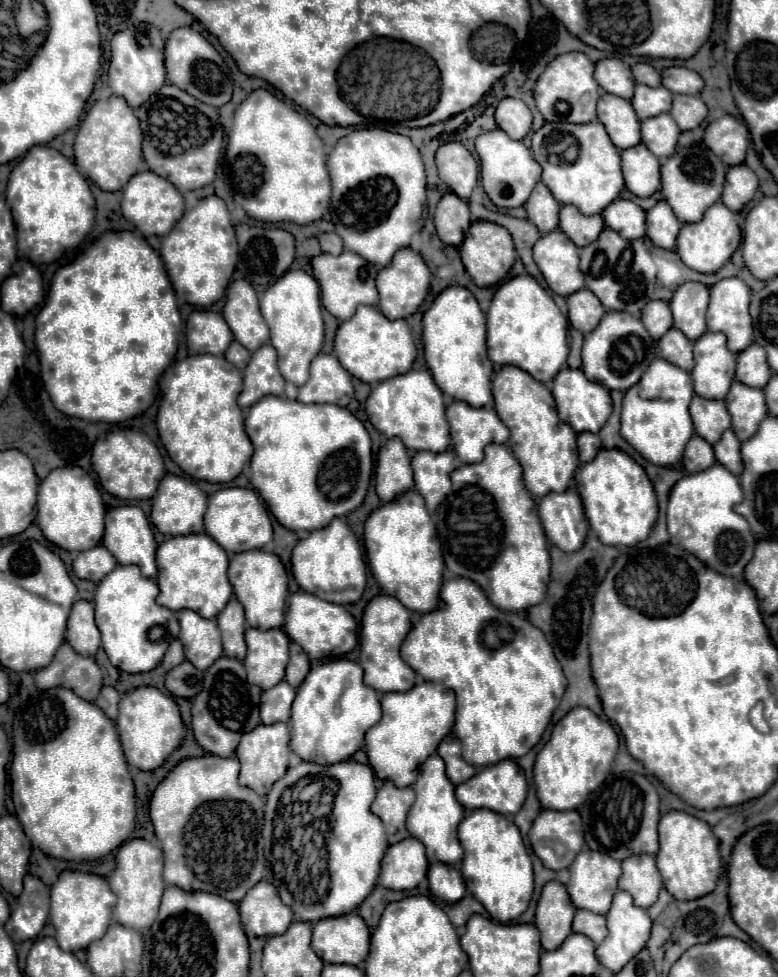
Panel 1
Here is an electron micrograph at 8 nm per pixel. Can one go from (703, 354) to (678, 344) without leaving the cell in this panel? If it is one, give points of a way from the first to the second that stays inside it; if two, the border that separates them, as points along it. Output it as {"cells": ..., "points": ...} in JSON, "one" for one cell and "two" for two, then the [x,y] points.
{"cells":"two","points":[[691,373],[695,366],[695,360],[693,355],[693,341]]}

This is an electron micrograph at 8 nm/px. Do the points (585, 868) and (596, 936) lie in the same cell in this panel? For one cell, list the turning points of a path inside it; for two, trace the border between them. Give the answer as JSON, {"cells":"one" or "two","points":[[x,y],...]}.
{"cells":"two","points":[[577,909],[589,910],[590,912],[595,912],[596,914],[605,915]]}

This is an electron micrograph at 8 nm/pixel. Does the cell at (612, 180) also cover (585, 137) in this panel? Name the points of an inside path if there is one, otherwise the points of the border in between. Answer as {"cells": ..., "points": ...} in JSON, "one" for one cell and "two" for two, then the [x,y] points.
{"cells":"one","points":[[607,178],[597,174]]}

